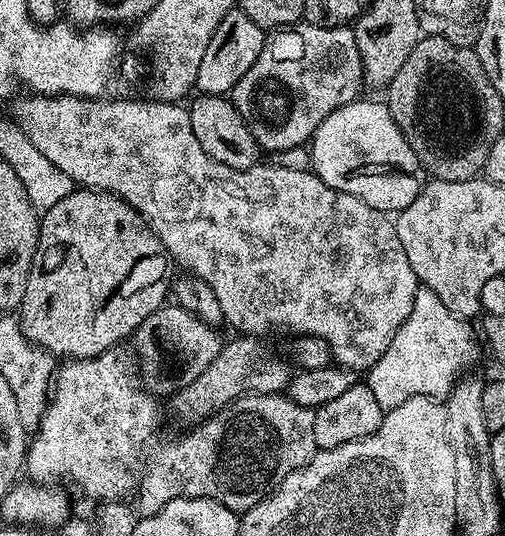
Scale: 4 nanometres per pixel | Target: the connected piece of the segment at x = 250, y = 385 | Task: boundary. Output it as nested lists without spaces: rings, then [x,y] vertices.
[[[236,335],[233,338],[229,345],[228,342],[221,344],[218,359],[214,359],[214,363],[210,363],[210,367],[206,367],[206,371],[202,371],[202,375],[198,375],[198,379],[194,379],[194,383],[190,383],[179,389],[177,393],[171,394],[170,401],[172,401],[173,407],[176,408],[177,415],[185,421],[185,426],[199,425],[200,422],[212,416],[222,407],[229,405],[231,401],[237,401],[238,398],[246,397],[250,393],[257,393],[258,395],[283,394],[289,383],[292,382],[293,366],[283,356],[280,358],[278,354],[271,353],[260,342],[263,340],[252,335]]]

